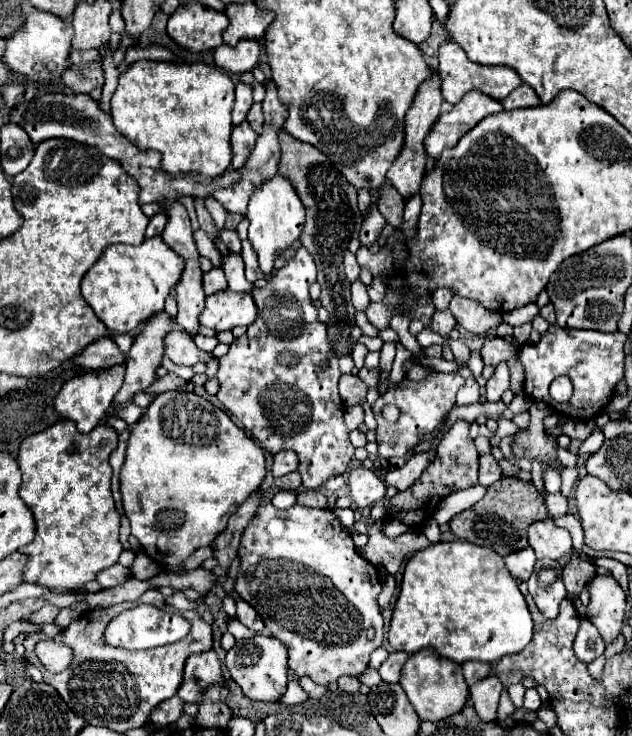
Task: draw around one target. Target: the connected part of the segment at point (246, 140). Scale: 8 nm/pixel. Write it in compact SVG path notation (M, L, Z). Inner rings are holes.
M247 120L233 128L231 148L233 148L233 168L235 170L245 168L245 164L247 164L247 160L255 148L255 142L257 142L257 134L251 130Z

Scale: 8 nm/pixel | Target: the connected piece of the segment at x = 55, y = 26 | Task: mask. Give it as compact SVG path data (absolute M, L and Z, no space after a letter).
M23 2L21 4L21 12L25 14L27 22L25 28L15 34L9 42L7 42L7 50L5 50L5 64L19 76L25 76L29 80L35 80L37 84L43 82L57 82L61 80L63 72L69 66L69 52L71 52L71 42L73 42L73 26L61 18L57 18L55 14L45 14L37 8L31 8L31 4Z

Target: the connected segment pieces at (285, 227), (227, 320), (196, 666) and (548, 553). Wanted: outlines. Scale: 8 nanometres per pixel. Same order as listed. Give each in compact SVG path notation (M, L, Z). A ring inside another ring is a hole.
M279 174L275 178L271 178L267 184L263 184L263 188L259 188L251 200L249 200L249 212L247 218L251 222L249 226L249 242L259 258L259 268L269 274L273 270L275 260L279 258L279 254L283 250L287 250L299 236L303 230L303 222L305 222L305 208L299 202L297 192L291 188L291 184L287 184L287 180L283 180Z
M219 292L219 296L207 296L205 308L199 314L199 322L217 332L233 330L235 326L251 326L257 318L257 308L251 294L243 292Z
M215 650L187 658L183 684L177 692L177 696L183 702L201 704L203 692L209 690L211 686L219 686L219 688L227 686L227 680L223 676L223 668L221 668L221 660L215 654Z
M539 520L531 524L527 530L527 540L537 558L559 560L573 550L571 534L565 528L555 526L553 520Z

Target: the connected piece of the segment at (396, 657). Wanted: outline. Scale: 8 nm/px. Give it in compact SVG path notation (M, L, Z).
M391 652L389 658L381 664L379 668L379 676L385 680L385 682L399 682L401 678L401 668L403 664L407 662L407 652Z

